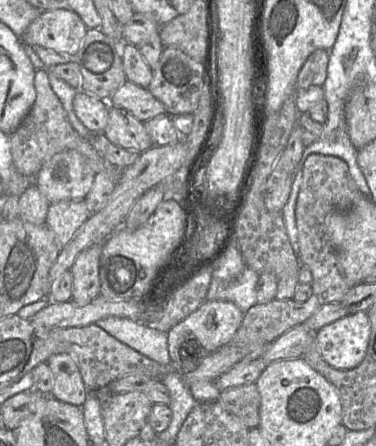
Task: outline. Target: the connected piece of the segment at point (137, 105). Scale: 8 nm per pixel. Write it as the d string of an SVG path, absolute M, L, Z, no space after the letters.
M128 80L114 91L107 102L110 106L126 110L141 122L165 113L163 104L147 88Z

